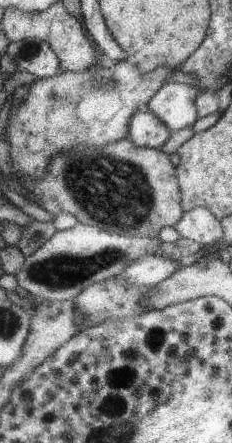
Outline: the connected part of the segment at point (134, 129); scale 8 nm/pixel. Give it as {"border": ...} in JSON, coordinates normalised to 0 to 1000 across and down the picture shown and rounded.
{"border":[[[599,246],[573,255],[569,269],[556,269],[547,309],[591,332],[681,336],[737,302],[724,284],[642,248],[608,251]]]}

